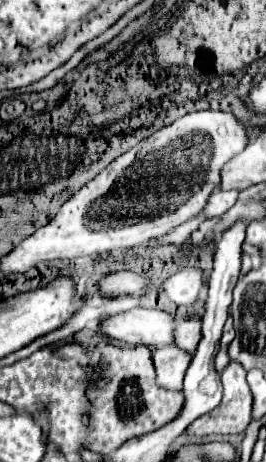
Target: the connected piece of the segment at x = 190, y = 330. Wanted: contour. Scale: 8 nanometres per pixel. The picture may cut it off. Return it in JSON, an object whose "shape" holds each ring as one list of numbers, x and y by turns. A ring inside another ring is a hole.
{"shape":[[187,319,187,321,177,323,177,327,175,327,175,345,179,349,185,349,185,351,193,353,199,339,201,339,201,321]]}

